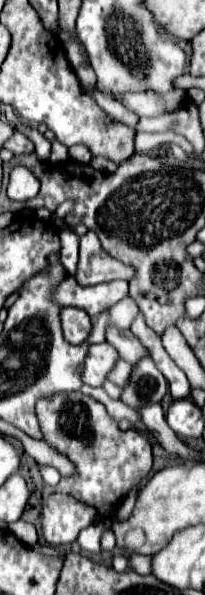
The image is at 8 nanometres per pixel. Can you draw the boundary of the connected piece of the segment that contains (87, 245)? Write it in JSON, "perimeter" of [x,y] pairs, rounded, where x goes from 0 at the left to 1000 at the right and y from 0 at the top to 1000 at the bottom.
{"perimeter":[[[429,388],[390,402],[390,435],[371,452],[371,472],[410,482],[468,479],[498,472],[546,469],[605,469],[634,472],[654,466],[654,452],[556,432],[537,432],[498,415],[488,405],[468,405],[468,395]]]}

